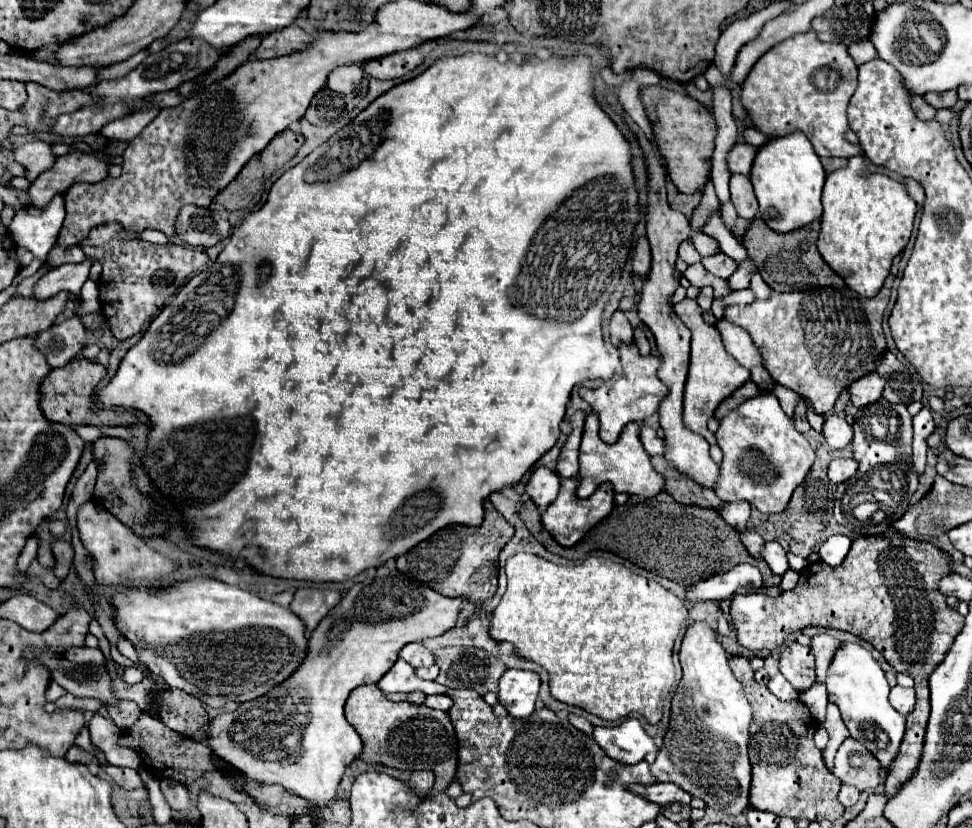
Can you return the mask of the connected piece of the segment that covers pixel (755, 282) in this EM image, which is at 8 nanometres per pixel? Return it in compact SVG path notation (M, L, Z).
M753 273L753 275L751 275L751 287L749 287L749 289L755 293L755 297L757 297L757 299L765 299L765 297L769 297L769 295L771 295L769 285L761 279L761 275L759 275L759 273Z

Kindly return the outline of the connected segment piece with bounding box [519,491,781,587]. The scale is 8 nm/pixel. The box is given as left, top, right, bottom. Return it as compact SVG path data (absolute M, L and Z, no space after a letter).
M665 491L657 493L651 499L641 499L631 495L625 505L615 505L609 517L597 523L575 547L561 547L541 525L541 513L533 501L523 501L519 517L531 535L553 555L565 559L585 559L589 551L611 551L637 567L651 571L653 575L667 577L671 581L693 585L711 575L733 569L739 563L748 563L759 568L763 576L763 587L779 585L781 577L773 575L764 559L756 560L747 553L745 545L739 539L739 531L727 525L715 509L703 509L693 505L675 503Z

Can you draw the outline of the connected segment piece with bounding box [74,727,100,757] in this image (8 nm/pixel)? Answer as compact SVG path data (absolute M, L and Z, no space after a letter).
M83 727L77 735L74 744L81 747L82 749L88 751L89 753L95 753L95 757L99 757L99 751L92 744L90 740L90 735L87 727Z

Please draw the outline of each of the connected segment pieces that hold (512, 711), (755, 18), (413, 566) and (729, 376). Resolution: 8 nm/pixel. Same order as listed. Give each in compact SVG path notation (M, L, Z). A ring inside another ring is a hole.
M509 669L499 681L499 703L507 709L509 717L529 717L535 709L539 693L539 675L533 671Z
M779 1L779 3L771 3L769 7L753 13L747 19L739 19L735 23L731 23L719 37L717 45L715 45L715 59L713 65L723 71L725 75L731 73L733 65L735 65L735 57L739 53L739 49L755 39L761 31L761 27L769 21L775 19L777 15L781 15L783 11L787 11L787 7L791 7L791 1Z
M485 501L485 521L481 527L451 525L441 529L431 539L419 543L409 553L397 557L397 569L413 575L445 597L465 597L473 603L491 599L497 591L497 557L499 551L513 537L513 527L501 513L495 511L491 501Z
M685 297L681 303L675 305L675 313L693 333L691 365L689 365L689 375L687 375L687 383L685 383L685 399L683 399L683 421L693 433L703 435L711 445L715 445L715 435L707 429L707 421L713 417L717 405L749 379L749 371L745 367L741 367L737 363L737 359L725 351L717 327L709 325L703 319L703 311L697 305L697 301ZM705 405L707 405L707 411L705 411Z

